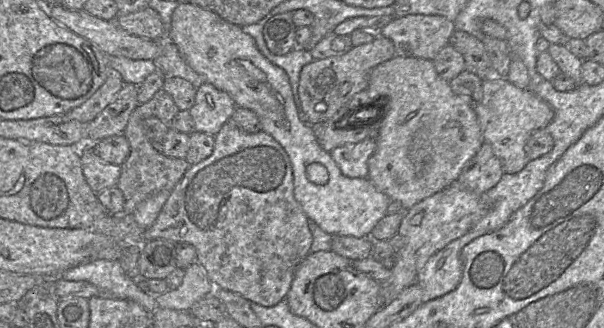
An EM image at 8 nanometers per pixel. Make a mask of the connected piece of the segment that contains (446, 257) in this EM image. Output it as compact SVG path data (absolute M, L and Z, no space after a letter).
M470 229L429 258L417 277L422 290L422 303L442 297L457 288L463 274L461 251L472 240L490 233Z

